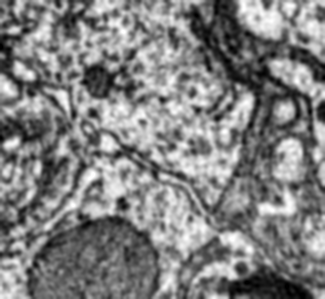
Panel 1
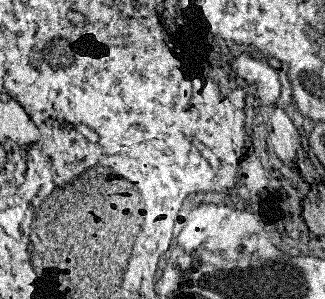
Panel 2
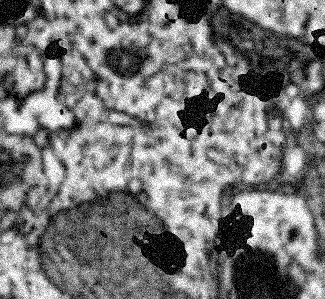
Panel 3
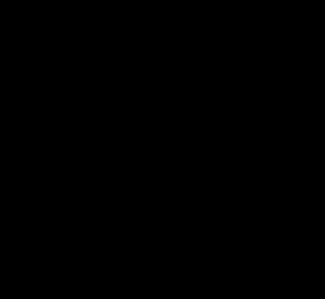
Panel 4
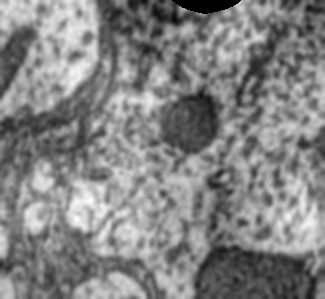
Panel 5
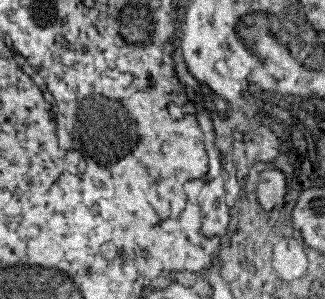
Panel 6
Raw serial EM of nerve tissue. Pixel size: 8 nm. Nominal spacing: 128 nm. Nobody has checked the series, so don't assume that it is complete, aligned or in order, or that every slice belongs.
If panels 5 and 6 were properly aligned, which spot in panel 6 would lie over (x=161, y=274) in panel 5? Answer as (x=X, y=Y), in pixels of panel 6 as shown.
(x=134, y=278)

